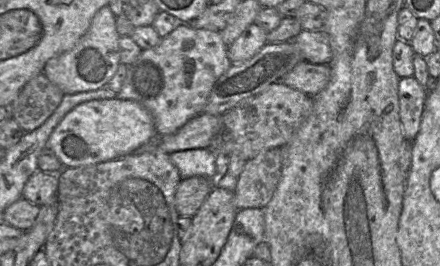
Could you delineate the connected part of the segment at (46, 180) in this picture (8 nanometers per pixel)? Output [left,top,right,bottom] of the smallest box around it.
[22,170,58,207]

